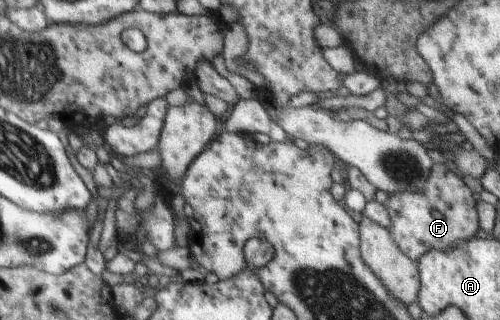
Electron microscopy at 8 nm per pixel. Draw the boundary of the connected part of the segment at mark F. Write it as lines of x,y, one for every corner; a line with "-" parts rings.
434,163
430,177
420,191
402,191
386,199
383,206
390,217
387,229
390,229
390,237
394,237
394,243
406,257
418,261
430,249
446,251
476,235
476,203
472,199
472,191
462,181
466,181
462,173
454,173
454,169

